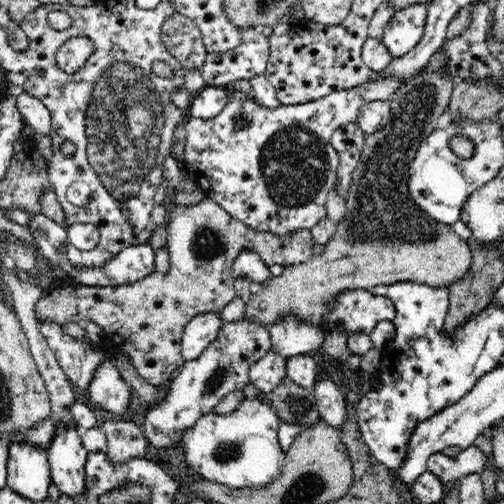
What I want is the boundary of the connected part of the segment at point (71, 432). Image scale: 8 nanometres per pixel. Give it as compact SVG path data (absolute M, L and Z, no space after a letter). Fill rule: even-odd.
M60 424L56 428L52 444L48 446L47 450L51 479L61 494L65 494L70 498L78 498L86 490L86 471L84 466L89 452L82 444L80 432L72 424Z

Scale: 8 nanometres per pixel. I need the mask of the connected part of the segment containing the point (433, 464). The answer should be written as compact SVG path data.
M472 445L462 449L455 457L449 457L441 452L432 454L427 462L427 470L438 476L442 486L448 490L463 476L482 472L488 466L488 462L494 467L494 459L486 458L488 456L480 448Z

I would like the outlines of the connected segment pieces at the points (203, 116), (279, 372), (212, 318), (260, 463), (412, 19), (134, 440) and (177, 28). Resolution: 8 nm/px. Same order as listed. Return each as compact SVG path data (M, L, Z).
M207 86L202 92L190 98L190 104L187 110L187 118L191 120L208 121L219 112L222 112L226 102L230 87L210 87Z
M270 349L250 367L249 382L263 394L270 393L282 378L286 377L286 364L288 364L288 357L278 355Z
M207 313L196 316L184 327L182 354L186 361L198 358L216 340L223 327L220 314Z
M262 397L244 398L231 414L202 416L192 428L182 434L181 451L190 469L200 473L202 479L231 489L264 487L278 478L286 452L278 442L276 410Z
M414 3L403 7L385 24L382 42L393 58L410 52L423 37L428 3Z
M111 418L103 423L102 431L106 435L107 449L104 453L113 464L130 458L144 458L149 442L141 425Z
M174 13L162 25L161 39L186 72L201 71L206 52L198 25L190 18Z

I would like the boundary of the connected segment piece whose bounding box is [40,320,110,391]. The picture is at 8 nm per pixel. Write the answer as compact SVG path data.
M42 320L40 326L41 334L56 355L69 381L73 386L86 391L102 360L110 356L107 356L101 348L92 348L89 342L82 342L68 336L61 325L55 322Z

